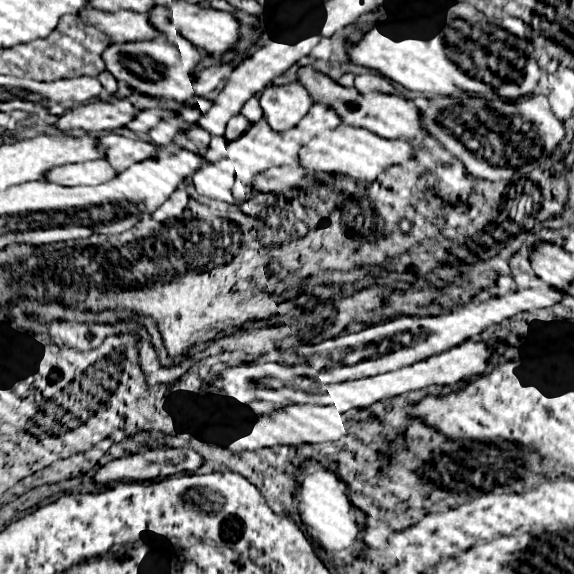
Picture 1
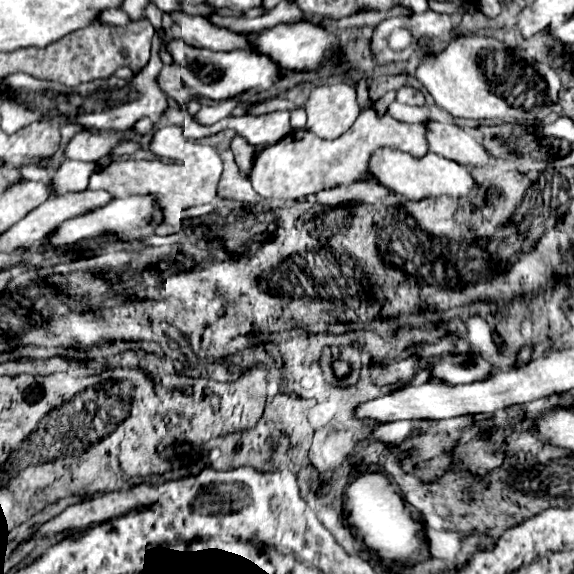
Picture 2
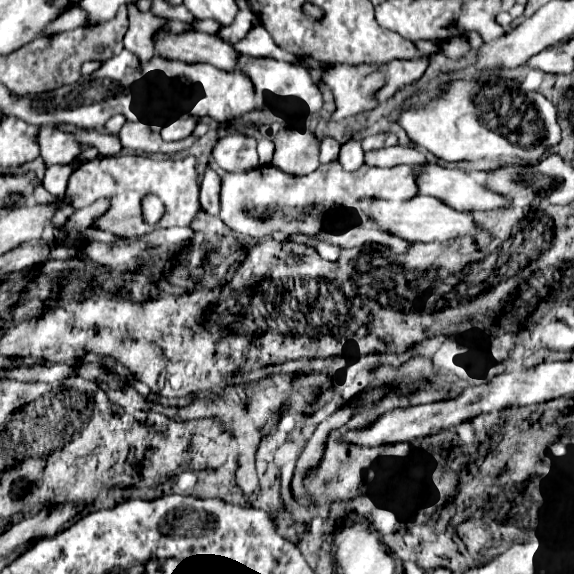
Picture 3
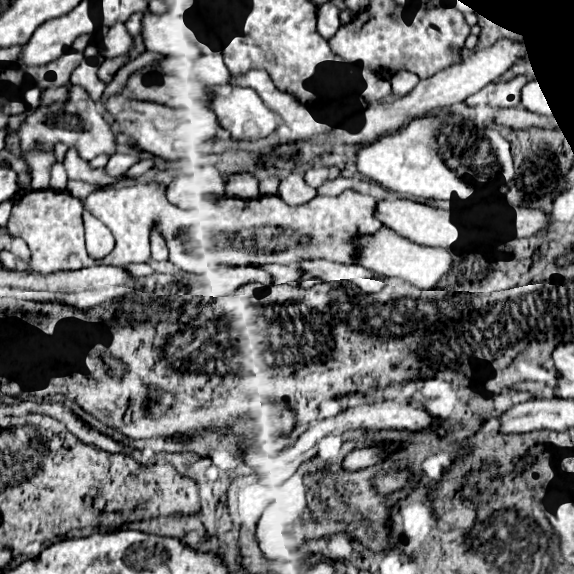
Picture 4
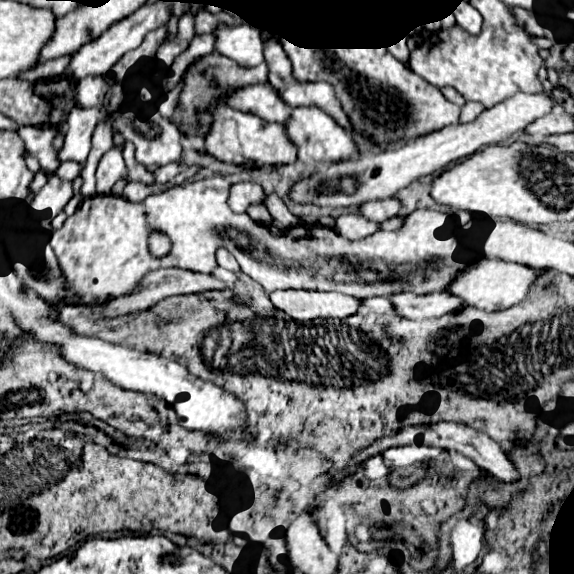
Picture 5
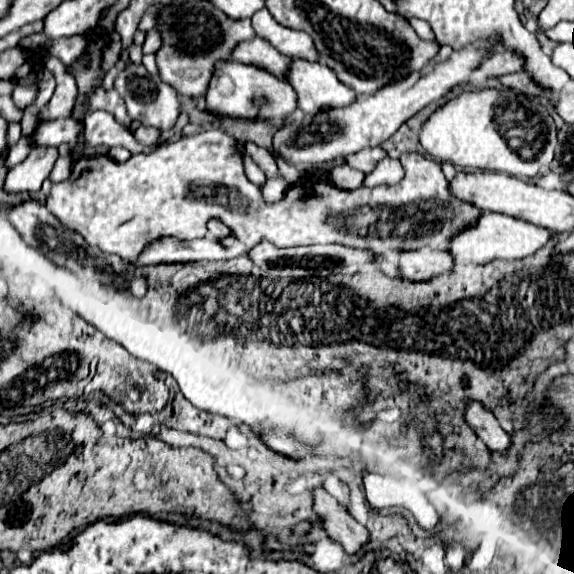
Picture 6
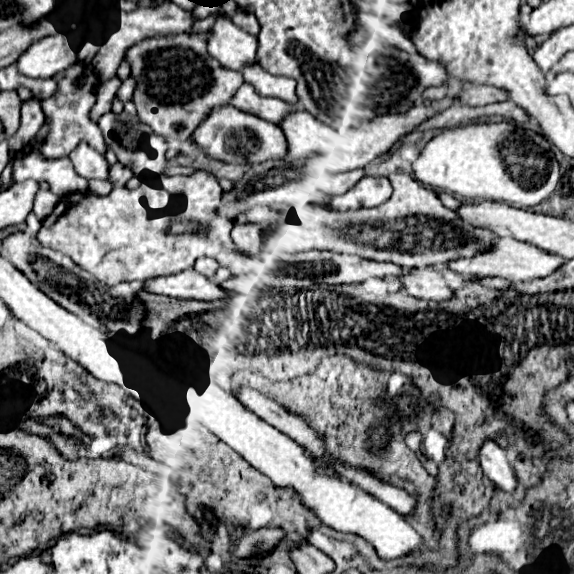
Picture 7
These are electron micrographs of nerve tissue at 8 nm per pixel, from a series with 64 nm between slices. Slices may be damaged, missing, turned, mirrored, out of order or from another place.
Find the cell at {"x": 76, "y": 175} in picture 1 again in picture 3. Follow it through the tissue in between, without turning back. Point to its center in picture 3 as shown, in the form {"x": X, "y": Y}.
{"x": 26, "y": 224}

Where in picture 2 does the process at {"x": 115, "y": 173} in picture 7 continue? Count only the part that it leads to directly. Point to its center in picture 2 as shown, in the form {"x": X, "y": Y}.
{"x": 220, "y": 110}

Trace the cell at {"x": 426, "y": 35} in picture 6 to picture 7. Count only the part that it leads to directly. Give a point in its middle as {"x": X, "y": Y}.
{"x": 391, "y": 33}

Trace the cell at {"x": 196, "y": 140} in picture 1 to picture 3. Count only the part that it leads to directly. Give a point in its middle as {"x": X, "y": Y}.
{"x": 210, "y": 189}

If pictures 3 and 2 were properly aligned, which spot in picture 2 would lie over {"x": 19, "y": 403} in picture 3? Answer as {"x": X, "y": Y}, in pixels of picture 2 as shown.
{"x": 50, "y": 405}

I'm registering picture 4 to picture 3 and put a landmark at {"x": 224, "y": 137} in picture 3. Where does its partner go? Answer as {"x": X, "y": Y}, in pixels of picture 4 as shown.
{"x": 174, "y": 172}

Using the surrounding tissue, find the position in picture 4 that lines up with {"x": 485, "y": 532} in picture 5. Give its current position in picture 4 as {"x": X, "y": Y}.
{"x": 442, "y": 512}

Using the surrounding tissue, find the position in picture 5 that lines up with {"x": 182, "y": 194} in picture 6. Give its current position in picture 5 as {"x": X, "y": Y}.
{"x": 192, "y": 232}

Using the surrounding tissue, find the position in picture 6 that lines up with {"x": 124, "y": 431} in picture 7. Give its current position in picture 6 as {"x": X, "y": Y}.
{"x": 156, "y": 409}

